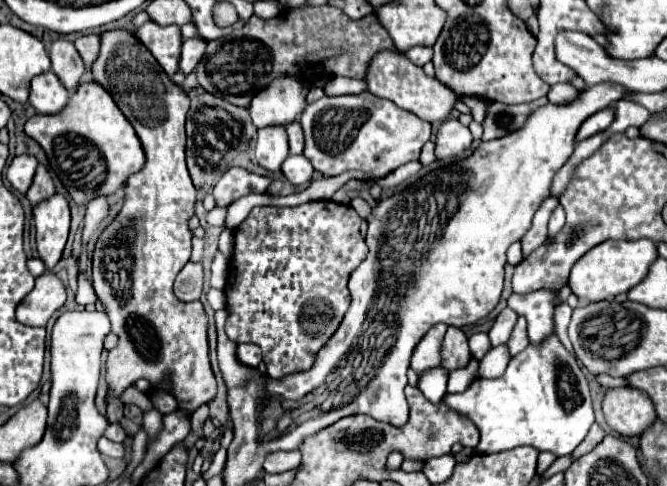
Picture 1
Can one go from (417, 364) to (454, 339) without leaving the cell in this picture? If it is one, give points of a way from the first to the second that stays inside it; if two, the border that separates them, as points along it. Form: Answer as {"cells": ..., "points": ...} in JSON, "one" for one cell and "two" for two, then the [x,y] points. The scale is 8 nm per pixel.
{"cells":"two","points":[[441,368],[442,359],[440,358],[440,348],[445,333],[447,332],[448,326]]}

